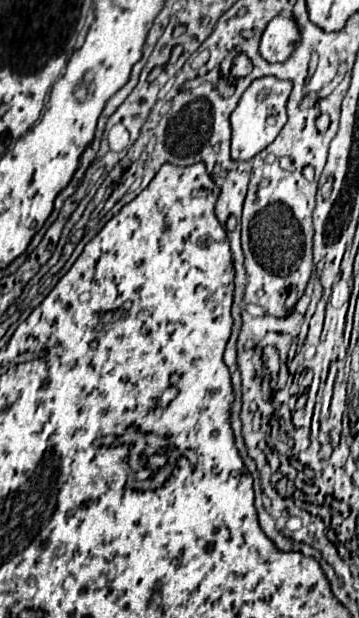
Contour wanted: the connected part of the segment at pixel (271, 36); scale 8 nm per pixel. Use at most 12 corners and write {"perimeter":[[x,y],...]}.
{"perimeter":[[292,16],[268,22],[260,54],[286,62],[302,34]]}

